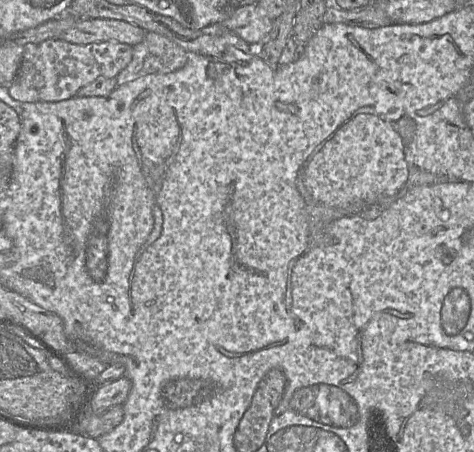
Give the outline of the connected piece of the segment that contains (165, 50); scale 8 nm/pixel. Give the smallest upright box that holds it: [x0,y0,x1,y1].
[116,32,187,86]

